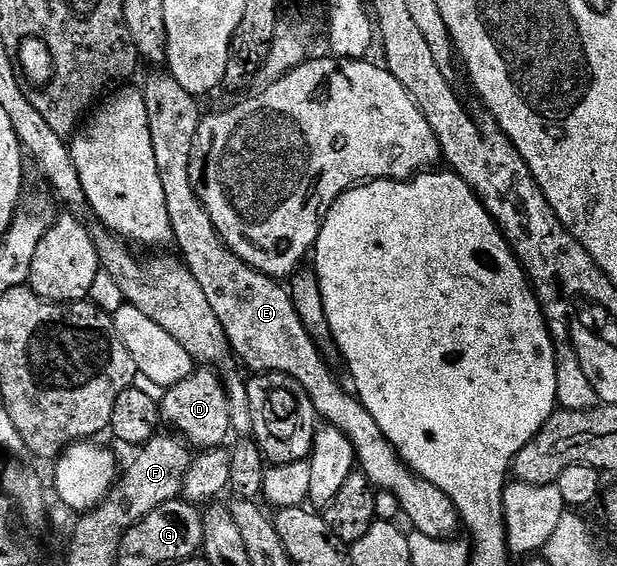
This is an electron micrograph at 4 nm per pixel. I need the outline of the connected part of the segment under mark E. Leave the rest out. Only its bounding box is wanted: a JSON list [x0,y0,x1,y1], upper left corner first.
[142,74,461,540]

